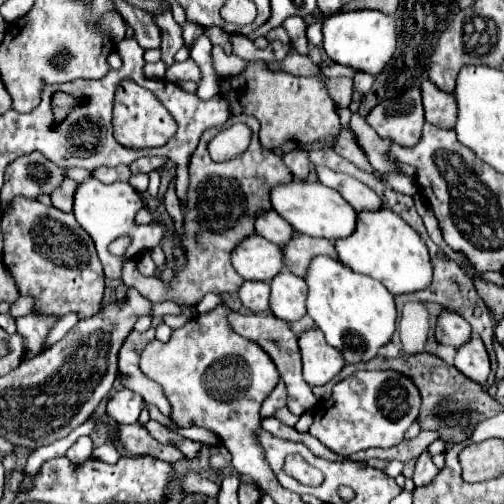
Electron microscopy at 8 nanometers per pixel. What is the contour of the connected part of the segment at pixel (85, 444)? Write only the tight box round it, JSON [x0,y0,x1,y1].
[67,436,93,464]

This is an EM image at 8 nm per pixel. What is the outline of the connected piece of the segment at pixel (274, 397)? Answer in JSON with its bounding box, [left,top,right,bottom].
[261,382,287,418]

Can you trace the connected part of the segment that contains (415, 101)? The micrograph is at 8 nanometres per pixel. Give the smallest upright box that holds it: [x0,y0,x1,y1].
[367,88,425,146]

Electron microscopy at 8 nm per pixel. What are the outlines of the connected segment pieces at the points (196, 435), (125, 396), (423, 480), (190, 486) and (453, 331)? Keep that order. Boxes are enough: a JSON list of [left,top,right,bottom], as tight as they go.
[[171,426,221,446],[107,388,145,424],[413,450,437,486],[179,472,219,496],[435,310,471,348]]

